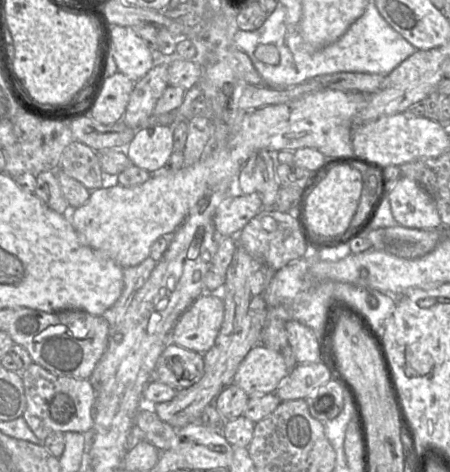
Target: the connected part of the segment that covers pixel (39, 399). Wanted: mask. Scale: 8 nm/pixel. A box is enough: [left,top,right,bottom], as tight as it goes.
[20,363,96,441]

